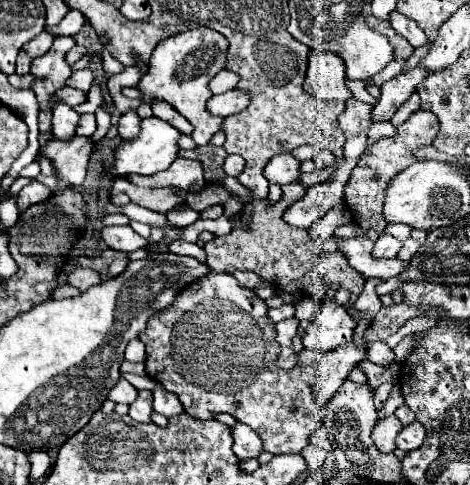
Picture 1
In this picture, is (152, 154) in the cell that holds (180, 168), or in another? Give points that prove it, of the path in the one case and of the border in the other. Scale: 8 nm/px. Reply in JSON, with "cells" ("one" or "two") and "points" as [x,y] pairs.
{"cells":"two","points":[[127,179],[128,176],[151,176],[163,172],[169,168],[169,165],[178,156]]}

